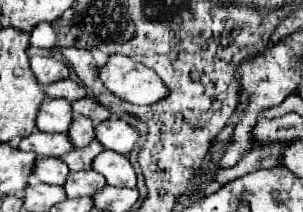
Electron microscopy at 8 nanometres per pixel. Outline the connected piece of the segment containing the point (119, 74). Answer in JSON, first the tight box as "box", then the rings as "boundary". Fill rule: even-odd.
{"box":[98,53,168,105],"boundary":[[[120,53],[110,55],[108,61],[98,67],[98,77],[110,93],[114,93],[118,99],[134,103],[134,105],[152,105],[168,95],[168,89],[164,87],[162,79],[152,69],[148,69],[142,63],[138,63],[126,55],[120,55]]]}

